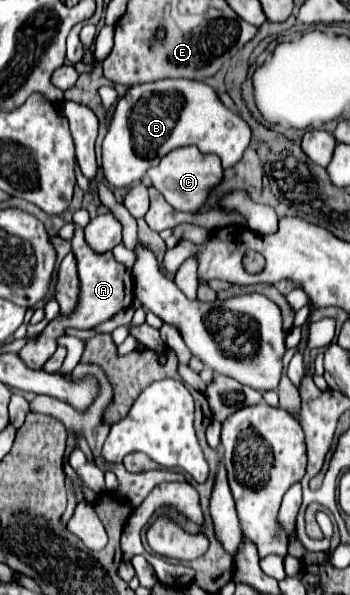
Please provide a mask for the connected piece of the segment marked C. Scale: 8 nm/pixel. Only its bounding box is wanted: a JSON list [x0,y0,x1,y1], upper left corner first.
[148,146,224,212]

